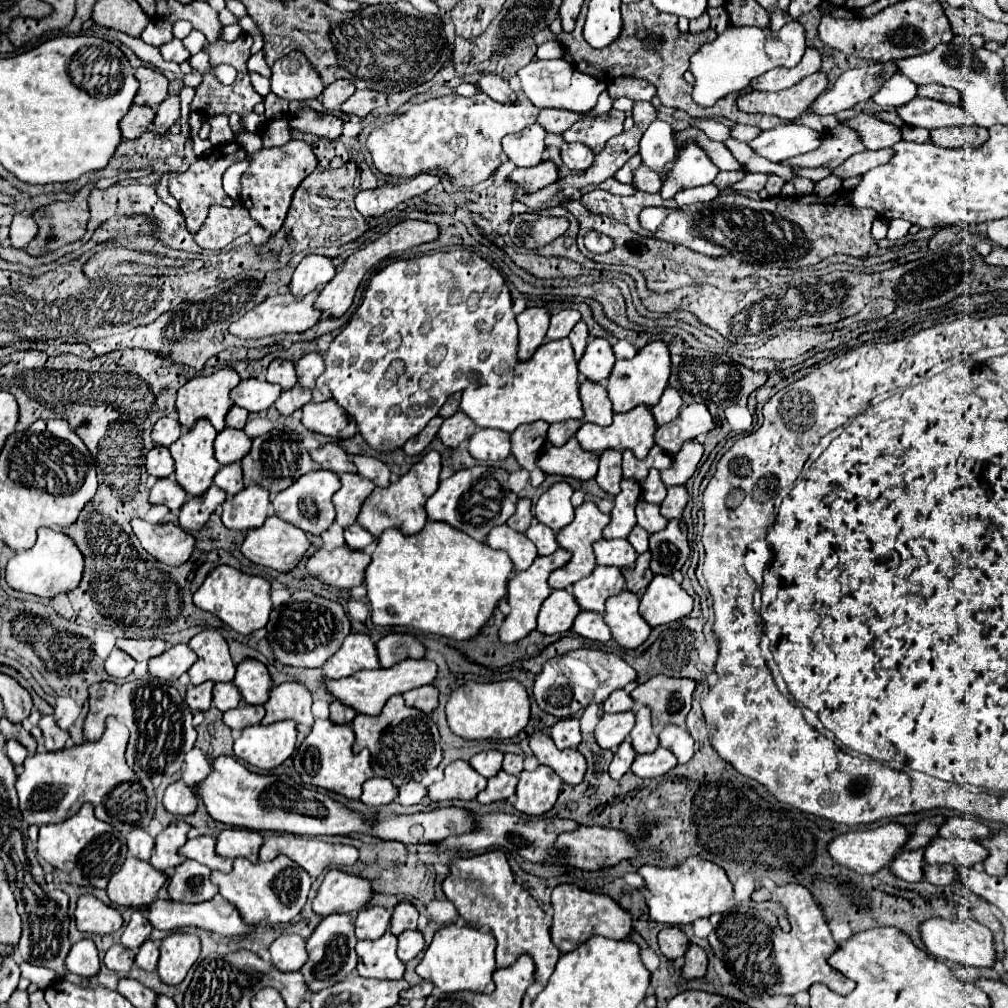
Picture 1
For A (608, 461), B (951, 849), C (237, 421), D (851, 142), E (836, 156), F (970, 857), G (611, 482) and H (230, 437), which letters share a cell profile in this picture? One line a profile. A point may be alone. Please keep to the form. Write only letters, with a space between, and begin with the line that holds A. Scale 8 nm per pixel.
A G
B F
C
D E
H

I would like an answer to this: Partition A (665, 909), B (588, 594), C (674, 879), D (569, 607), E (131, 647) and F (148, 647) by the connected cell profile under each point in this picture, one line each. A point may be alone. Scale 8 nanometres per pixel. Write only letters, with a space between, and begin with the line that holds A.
A C
B
D
E F

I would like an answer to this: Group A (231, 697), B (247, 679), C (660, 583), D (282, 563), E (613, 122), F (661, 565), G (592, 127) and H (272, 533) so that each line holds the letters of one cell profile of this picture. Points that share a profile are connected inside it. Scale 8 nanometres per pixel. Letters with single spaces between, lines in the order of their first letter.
A
B
C
D H
E G
F

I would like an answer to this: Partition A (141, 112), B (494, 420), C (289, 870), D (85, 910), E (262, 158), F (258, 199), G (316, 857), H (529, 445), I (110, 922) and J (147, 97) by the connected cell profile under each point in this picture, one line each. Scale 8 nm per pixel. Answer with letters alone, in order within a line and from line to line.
A
B
C
D I
E F
G
H
J

